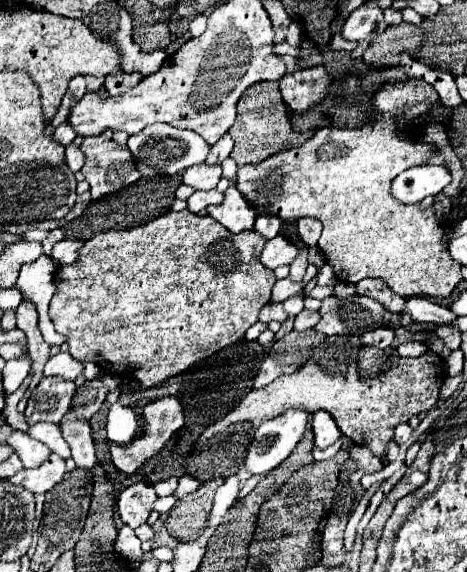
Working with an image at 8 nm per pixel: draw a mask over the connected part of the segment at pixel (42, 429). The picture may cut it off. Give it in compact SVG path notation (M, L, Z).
M34 424L34 426L28 430L28 434L30 434L32 438L38 438L40 442L44 442L46 446L50 446L52 452L56 452L56 454L60 454L60 456L64 456L64 458L69 458L66 460L67 471L71 472L74 470L76 467L75 462L70 458L70 448L68 448L68 444L64 442L58 424Z

